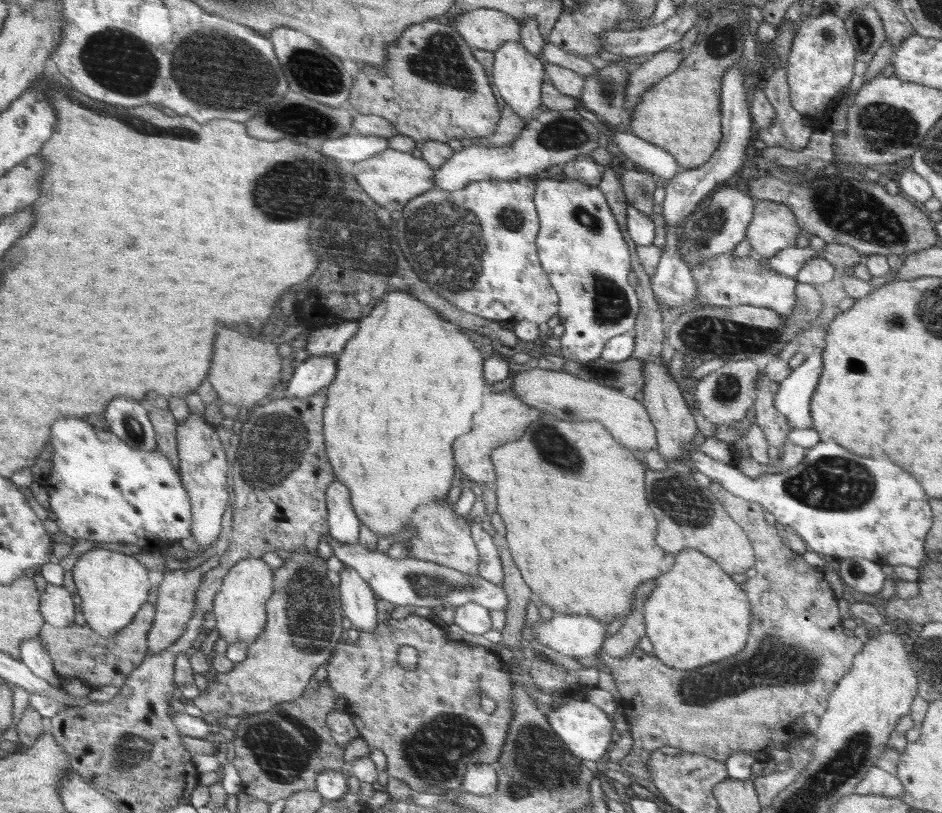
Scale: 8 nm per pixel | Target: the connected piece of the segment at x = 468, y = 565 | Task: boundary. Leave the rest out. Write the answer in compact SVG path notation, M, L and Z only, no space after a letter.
M446 498L436 500L436 502L424 502L411 519L411 527L418 529L418 532L415 532L410 540L403 541L409 547L408 557L434 562L467 575L479 574L478 559L480 555L470 536L470 528L466 524L464 516L456 514L454 504L449 504Z

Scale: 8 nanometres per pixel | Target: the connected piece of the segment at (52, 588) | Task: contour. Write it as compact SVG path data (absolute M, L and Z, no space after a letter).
M50 584L48 590L43 594L43 615L47 624L66 627L76 622L78 609L74 602L74 594L64 586Z

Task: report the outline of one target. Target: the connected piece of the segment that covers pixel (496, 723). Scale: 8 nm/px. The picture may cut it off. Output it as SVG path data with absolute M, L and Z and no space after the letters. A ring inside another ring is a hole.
M412 614L404 619L380 622L372 632L360 630L358 640L347 640L342 644L328 661L326 669L326 680L332 683L336 693L346 699L344 711L352 717L359 736L366 741L370 752L375 748L382 750L387 758L389 776L408 785L411 793L449 794L463 783L467 767L478 763L494 765L503 753L510 724L515 718L515 681L495 650L461 641L450 642L446 640L442 628L434 626L424 617ZM400 646L416 648L416 670L402 670L398 666L396 656ZM482 694L496 702L494 712L488 714L482 710Z

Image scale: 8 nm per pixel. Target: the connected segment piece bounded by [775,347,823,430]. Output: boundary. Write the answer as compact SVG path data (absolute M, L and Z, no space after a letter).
M817 347L806 356L791 374L780 383L775 397L775 408L788 418L791 429L810 429L814 426L811 418L811 401L818 389L823 374L823 349Z

